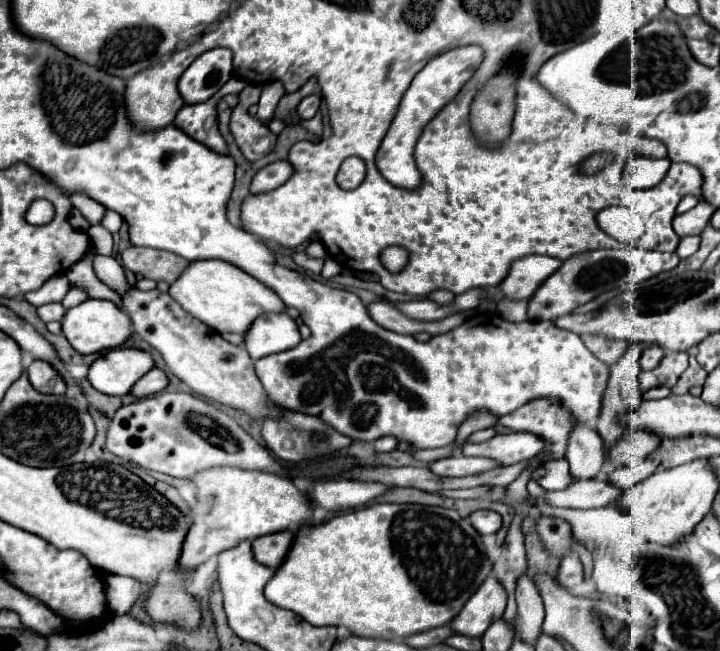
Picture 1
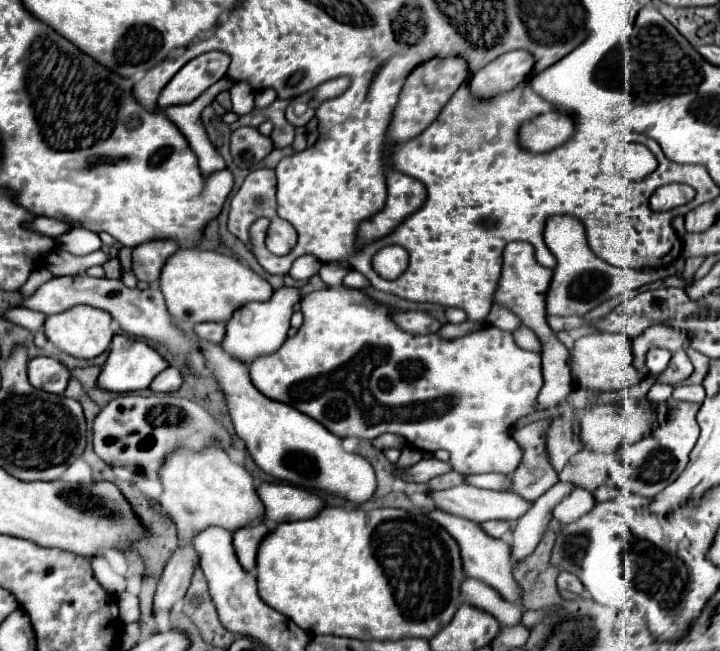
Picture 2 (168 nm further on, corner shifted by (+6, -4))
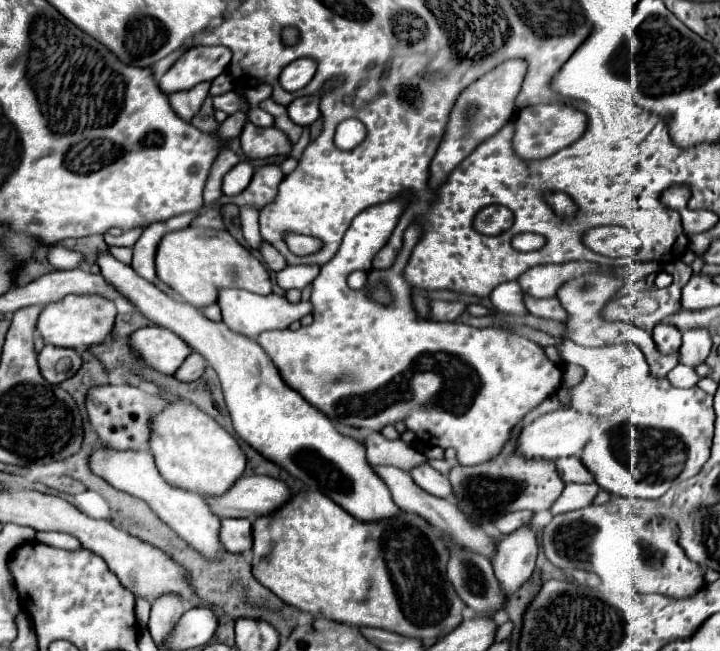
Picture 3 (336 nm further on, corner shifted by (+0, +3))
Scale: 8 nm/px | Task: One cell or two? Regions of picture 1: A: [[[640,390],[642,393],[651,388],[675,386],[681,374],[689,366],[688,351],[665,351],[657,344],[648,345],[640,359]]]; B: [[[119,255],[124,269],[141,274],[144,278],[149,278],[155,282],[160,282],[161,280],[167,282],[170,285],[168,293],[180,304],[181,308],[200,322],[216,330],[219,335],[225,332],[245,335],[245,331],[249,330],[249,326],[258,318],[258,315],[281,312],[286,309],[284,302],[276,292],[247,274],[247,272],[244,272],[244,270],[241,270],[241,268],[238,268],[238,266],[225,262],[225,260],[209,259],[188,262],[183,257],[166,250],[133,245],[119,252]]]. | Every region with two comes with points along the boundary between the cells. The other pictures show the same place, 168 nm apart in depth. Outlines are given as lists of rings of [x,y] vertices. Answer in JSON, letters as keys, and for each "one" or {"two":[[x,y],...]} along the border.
{"A":{"two":[[666,351],[658,365],[652,369],[642,371]]},"B":{"two":[[188,262],[179,274],[170,285]]}}

